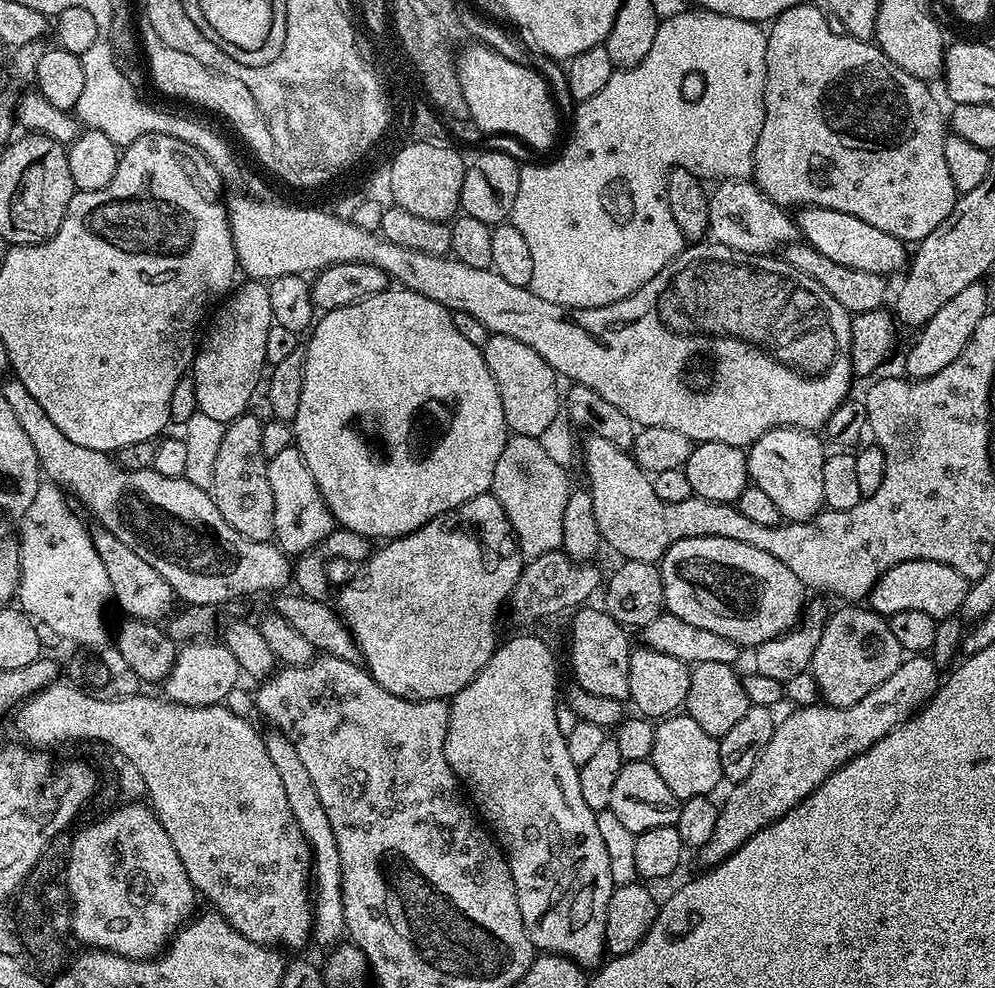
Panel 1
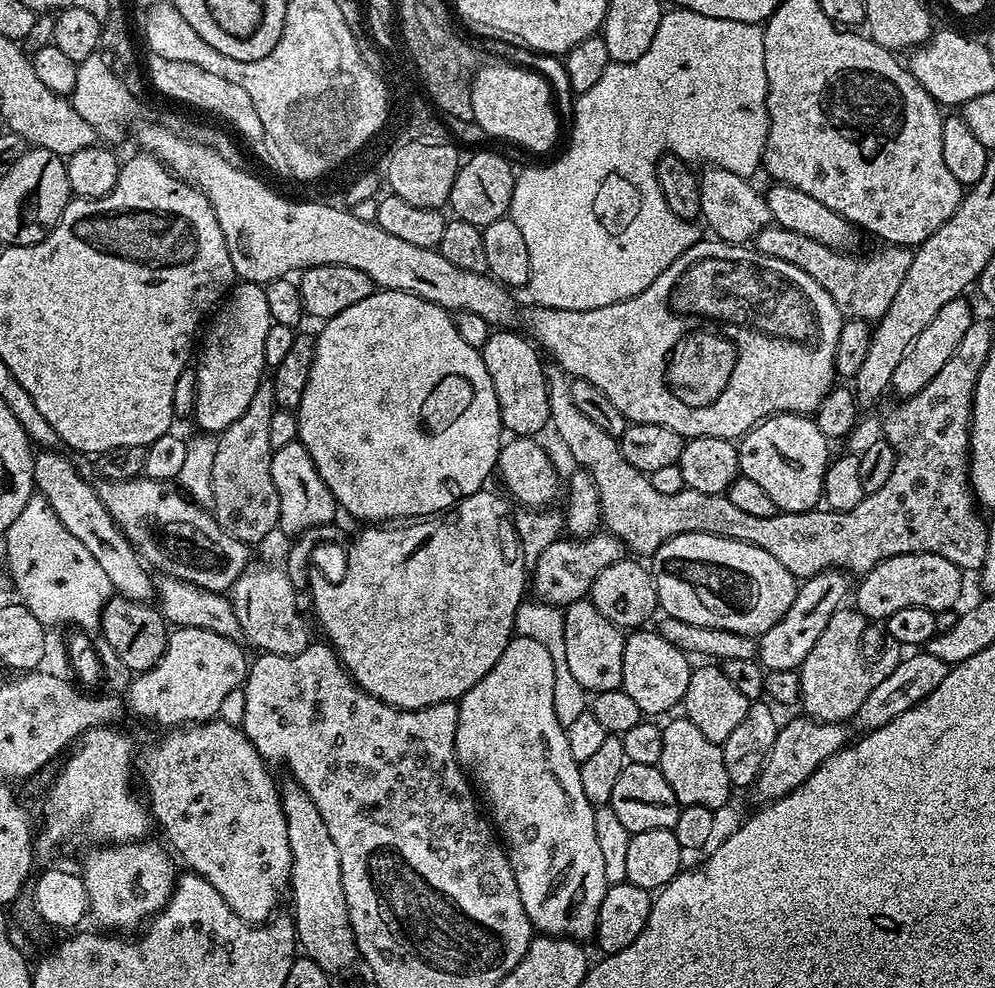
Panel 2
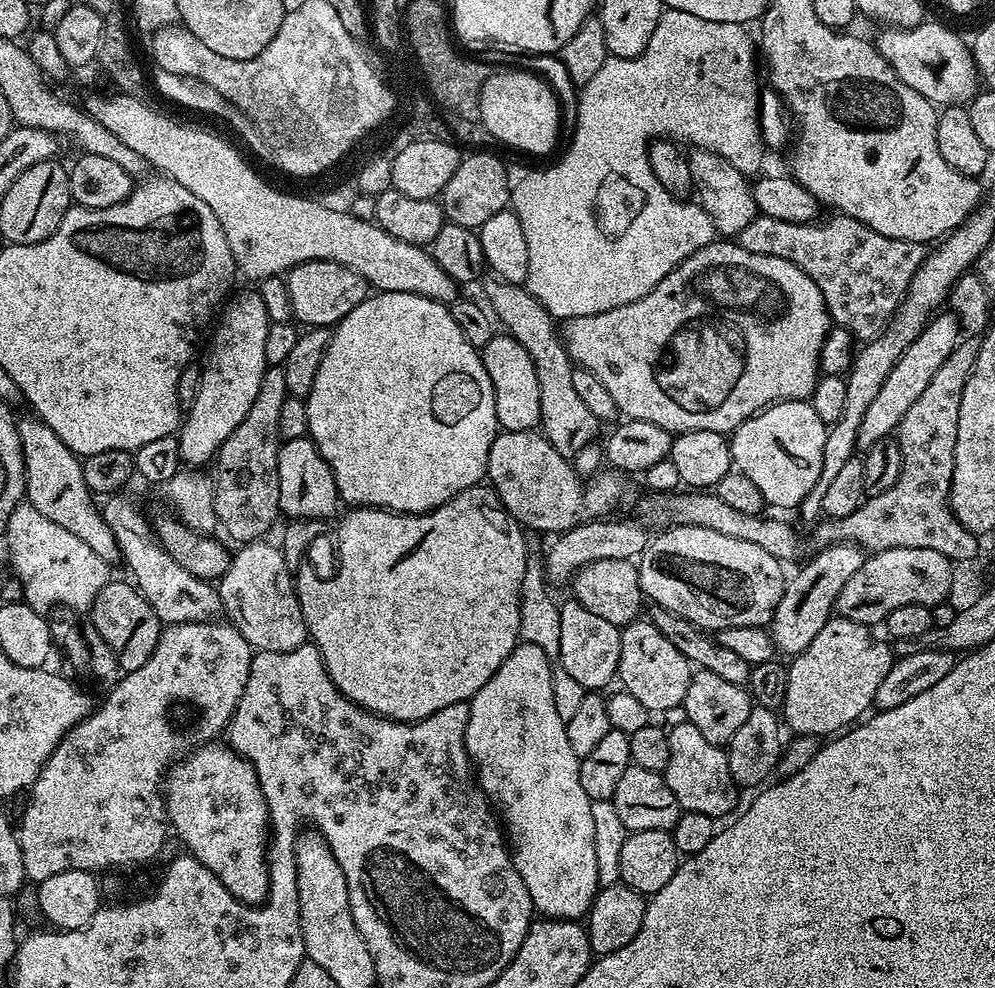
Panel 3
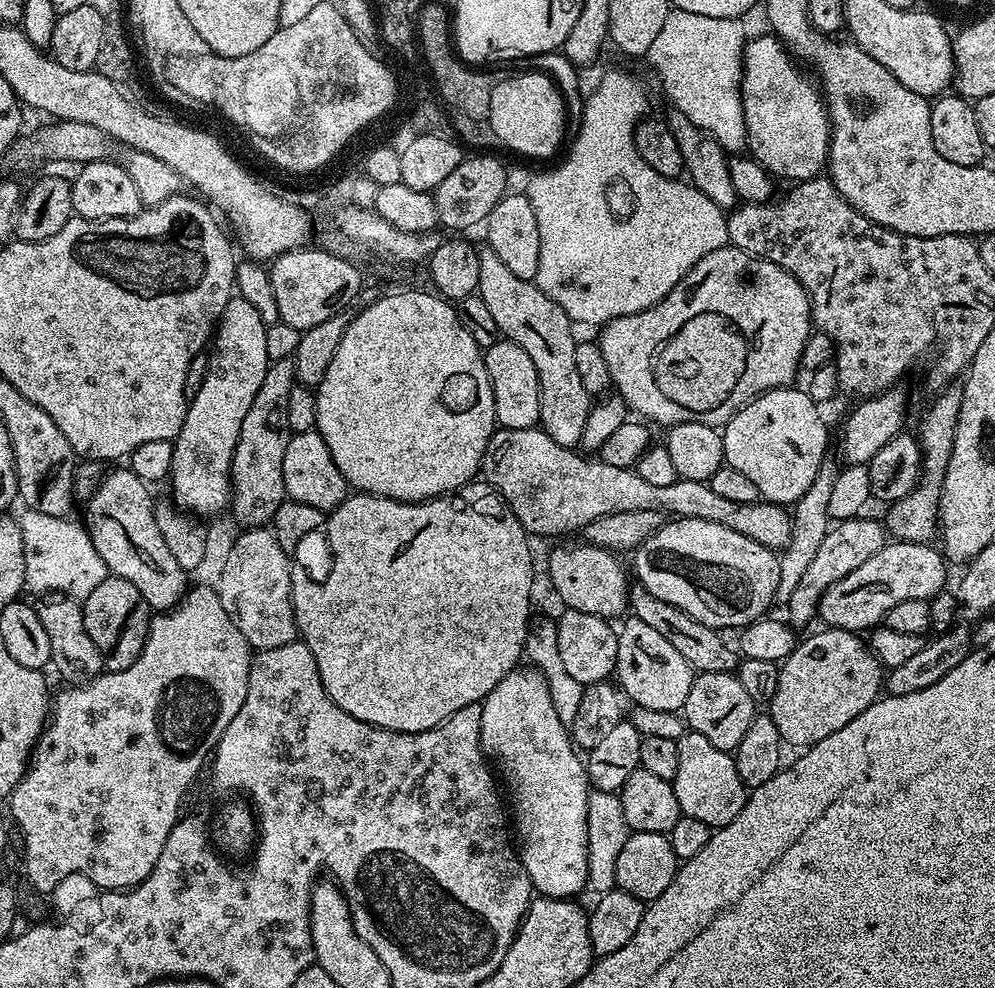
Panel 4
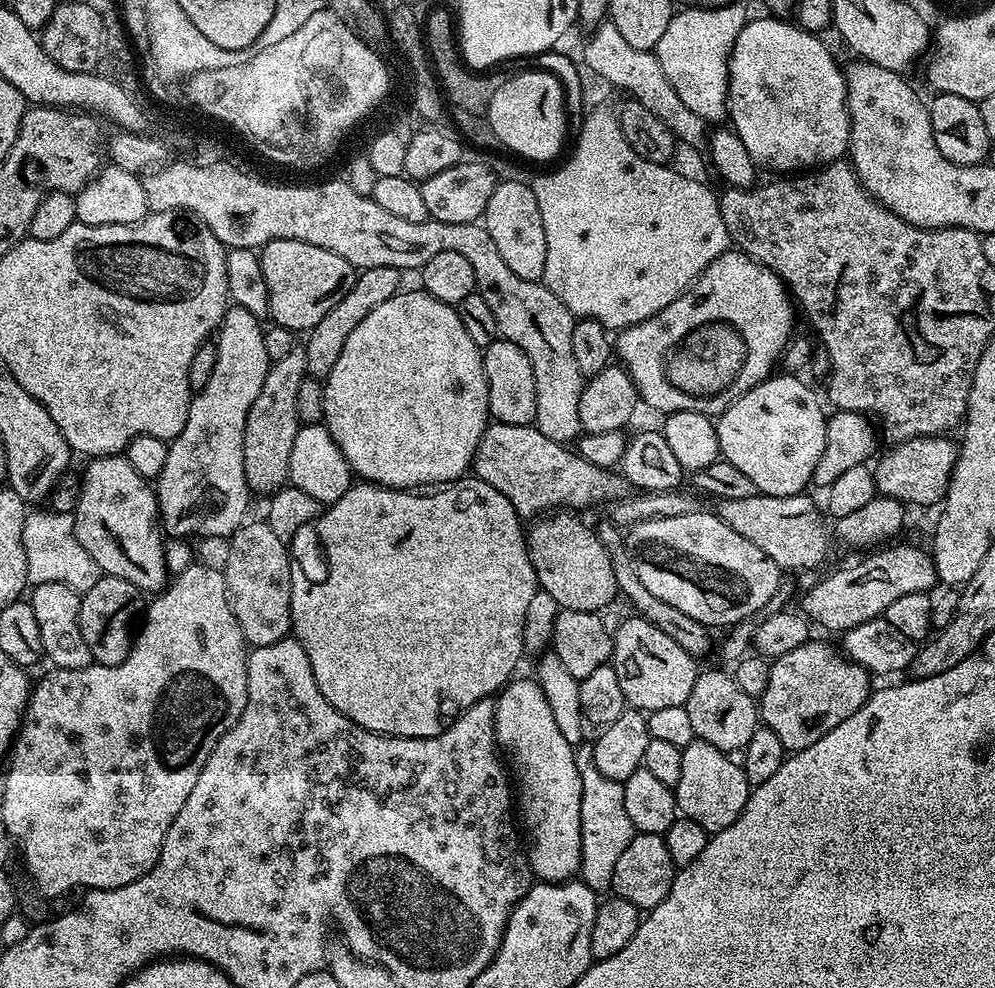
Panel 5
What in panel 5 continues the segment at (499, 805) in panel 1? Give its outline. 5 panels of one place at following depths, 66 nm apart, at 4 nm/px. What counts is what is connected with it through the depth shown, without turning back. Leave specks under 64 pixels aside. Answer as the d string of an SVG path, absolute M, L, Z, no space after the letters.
M532 678L520 679L509 680L495 697L496 742L503 755L512 759L511 771L518 785L518 812L522 817L523 827L529 828L529 832L526 832L526 851L533 877L540 882L571 880L580 871L582 854L582 778L578 774L574 745L562 736L557 723L554 722L553 711L550 710L546 696L537 681Z

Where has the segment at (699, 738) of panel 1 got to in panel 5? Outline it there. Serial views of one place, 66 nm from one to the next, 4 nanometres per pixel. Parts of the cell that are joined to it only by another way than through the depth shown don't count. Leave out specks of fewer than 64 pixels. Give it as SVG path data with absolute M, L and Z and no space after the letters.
M692 740L682 748L682 778L678 778L676 787L676 806L680 816L698 822L709 832L715 834L726 830L742 814L748 801L750 785L743 767L736 764L729 753L710 746L705 740Z

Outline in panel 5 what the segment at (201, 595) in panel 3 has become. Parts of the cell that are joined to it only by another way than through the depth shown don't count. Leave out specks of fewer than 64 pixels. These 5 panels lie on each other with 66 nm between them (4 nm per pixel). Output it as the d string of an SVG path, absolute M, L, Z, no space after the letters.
M123 455L115 456L98 456L87 461L88 464L82 471L82 479L80 482L80 497L77 498L74 505L74 515L76 518L76 537L78 542L82 542L82 550L86 550L86 554L90 554L90 558L94 558L96 567L101 573L114 578L126 578L126 582L130 582L134 587L139 588L141 593L156 594L161 591L169 583L170 573L164 564L164 545L165 541L160 540L162 537L161 529L158 527L158 509L156 507L156 489L149 481L142 478L142 474L138 474L138 470L134 470L134 466L130 466L130 462Z

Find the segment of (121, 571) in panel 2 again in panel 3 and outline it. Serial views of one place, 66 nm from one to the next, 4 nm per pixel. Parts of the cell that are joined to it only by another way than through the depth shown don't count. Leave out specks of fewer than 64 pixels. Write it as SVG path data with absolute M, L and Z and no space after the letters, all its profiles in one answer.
M28 414L25 420L21 419L16 429L24 455L24 491L27 503L32 504L38 514L46 514L50 522L58 522L62 530L70 530L70 534L82 538L82 542L86 542L86 546L90 546L90 550L94 550L94 554L98 554L103 560L119 561L118 542L104 520L103 511L98 507L92 491L86 486L81 457L70 451L62 438L58 438L58 434L54 434L54 430L50 430L50 426L46 426L46 422L35 415Z

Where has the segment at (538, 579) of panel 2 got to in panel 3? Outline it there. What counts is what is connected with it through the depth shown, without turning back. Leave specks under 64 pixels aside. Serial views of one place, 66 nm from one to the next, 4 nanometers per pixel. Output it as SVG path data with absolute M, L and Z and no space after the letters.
M601 518L590 520L586 524L574 526L569 532L559 533L556 540L548 548L546 561L547 579L571 581L576 573L587 564L603 560L635 561L643 552L650 539L647 532L636 520L616 520L617 518Z

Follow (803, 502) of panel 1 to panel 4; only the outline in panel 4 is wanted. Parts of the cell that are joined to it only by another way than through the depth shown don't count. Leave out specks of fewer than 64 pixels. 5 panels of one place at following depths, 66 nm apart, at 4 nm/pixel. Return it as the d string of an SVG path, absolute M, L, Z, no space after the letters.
M785 386L755 396L750 403L739 408L727 424L723 425L724 458L727 467L746 474L754 486L758 486L761 497L769 504L781 506L795 505L797 500L810 490L810 482L818 474L824 457L829 451L828 428L820 417L818 404L808 396L807 391L796 389L796 386Z

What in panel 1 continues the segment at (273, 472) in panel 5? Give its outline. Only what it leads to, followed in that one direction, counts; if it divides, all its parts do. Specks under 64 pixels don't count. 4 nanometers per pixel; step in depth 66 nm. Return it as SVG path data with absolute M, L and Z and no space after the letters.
M252 415L240 416L225 427L210 491L222 518L226 518L238 534L254 542L271 541L274 537L274 490L270 490L268 457L262 450L264 420Z

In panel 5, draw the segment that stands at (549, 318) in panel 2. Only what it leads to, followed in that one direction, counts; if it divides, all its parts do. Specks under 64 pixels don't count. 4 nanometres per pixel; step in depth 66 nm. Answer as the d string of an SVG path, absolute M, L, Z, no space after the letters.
M729 250L714 258L688 291L670 302L666 310L623 329L617 335L620 337L615 337L614 352L633 380L639 399L654 411L697 412L716 418L742 394L773 375L772 367L777 366L794 332L792 304L794 308L793 297L776 273L744 252Z

